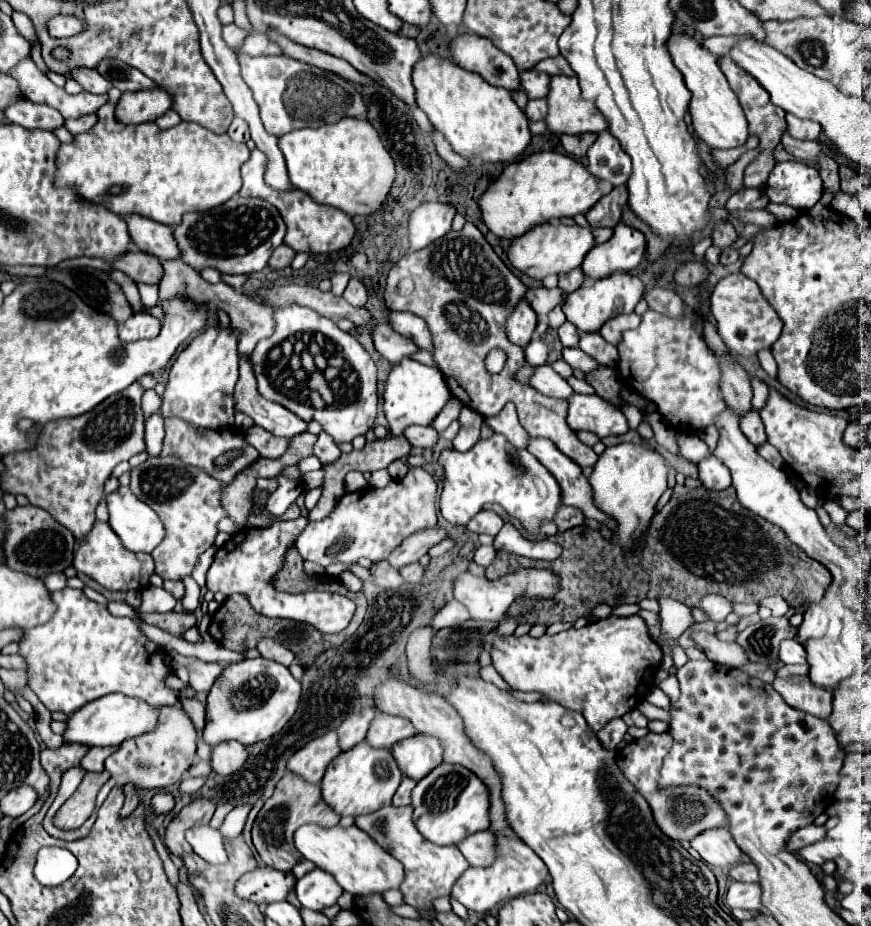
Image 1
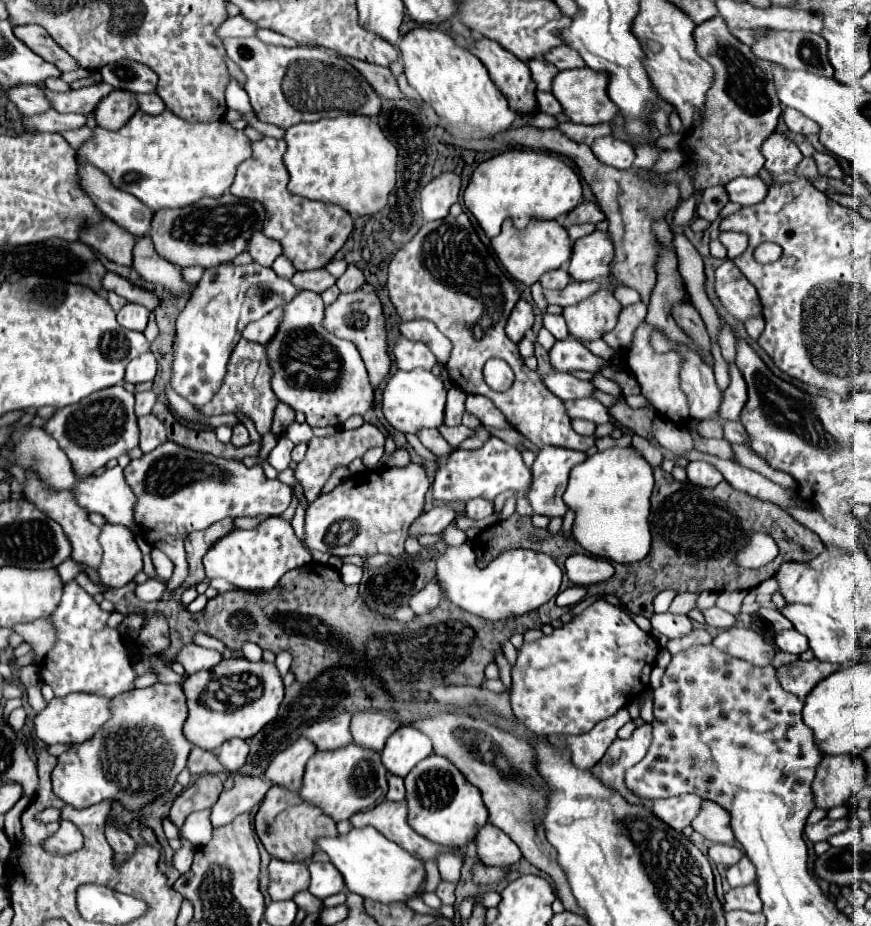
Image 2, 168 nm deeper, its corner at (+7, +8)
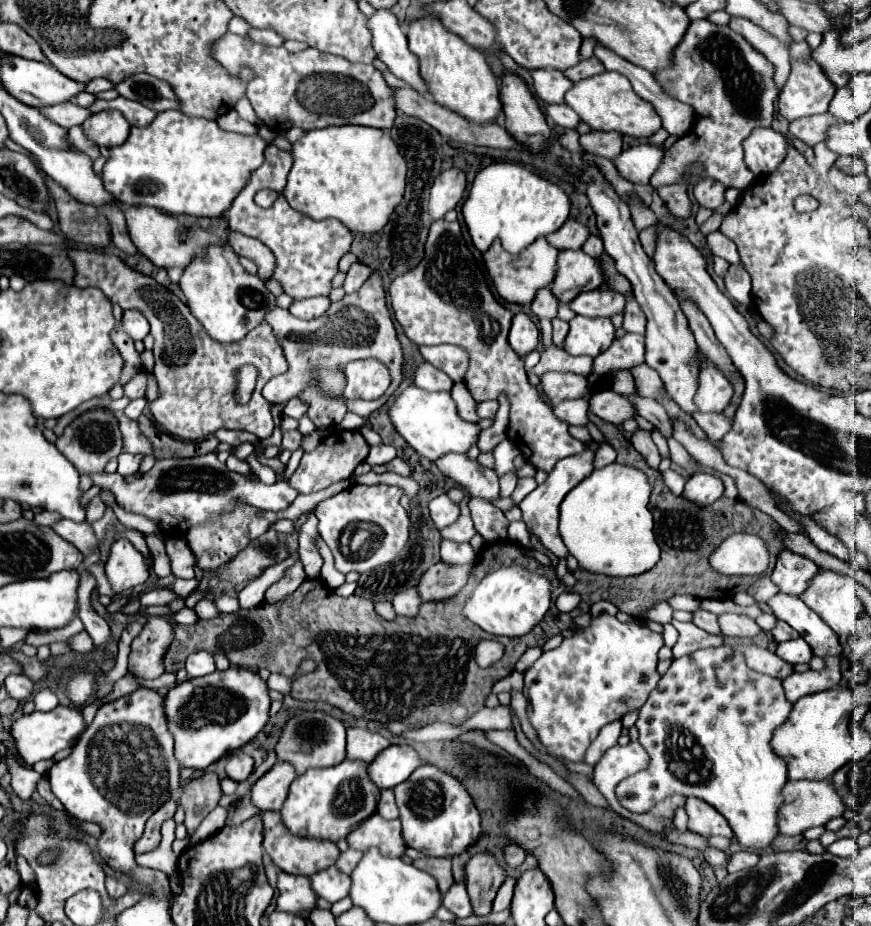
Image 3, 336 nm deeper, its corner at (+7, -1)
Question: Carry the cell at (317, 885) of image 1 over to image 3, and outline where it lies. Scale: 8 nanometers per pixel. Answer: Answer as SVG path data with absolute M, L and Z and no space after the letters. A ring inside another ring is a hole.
M336 866L316 872L314 876L310 876L310 882L314 892L328 902L338 902L346 898L350 892L350 876L344 872L338 872Z

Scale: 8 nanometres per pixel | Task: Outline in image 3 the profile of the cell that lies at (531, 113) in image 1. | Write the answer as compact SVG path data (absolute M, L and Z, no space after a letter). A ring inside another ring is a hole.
M550 104L546 106L546 114L564 128L576 128L576 124L580 122L580 118L576 116L576 112L572 108L568 108L566 104Z

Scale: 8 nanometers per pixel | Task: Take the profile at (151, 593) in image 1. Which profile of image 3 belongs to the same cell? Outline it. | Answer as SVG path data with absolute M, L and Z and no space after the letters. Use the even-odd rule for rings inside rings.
M152 590L148 594L142 594L140 598L150 598L150 604L154 606L164 606L168 602L172 602L176 598L176 594L172 590Z

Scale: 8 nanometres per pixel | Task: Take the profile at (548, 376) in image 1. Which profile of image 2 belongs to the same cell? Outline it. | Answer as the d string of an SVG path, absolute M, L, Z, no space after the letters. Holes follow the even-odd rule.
M550 371L544 377L544 385L562 401L570 401L570 399L580 399L580 397L592 397L594 393L594 385L590 381L580 381L570 373L558 373L558 371Z

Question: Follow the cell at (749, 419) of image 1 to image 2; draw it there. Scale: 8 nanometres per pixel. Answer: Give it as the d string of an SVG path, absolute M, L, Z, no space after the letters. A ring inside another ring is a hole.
M728 363L728 373L730 373L730 385L724 391L724 405L720 405L720 415L724 419L736 419L740 421L740 411L744 407L746 397L746 383L744 377L740 375L740 369L734 363Z

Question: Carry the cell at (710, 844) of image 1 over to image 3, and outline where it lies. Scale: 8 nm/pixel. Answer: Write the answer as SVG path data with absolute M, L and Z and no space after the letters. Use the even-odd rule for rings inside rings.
M688 798L686 802L686 814L688 814L688 830L700 836L726 836L732 838L732 830L724 816L716 812L710 804L704 804L704 800Z

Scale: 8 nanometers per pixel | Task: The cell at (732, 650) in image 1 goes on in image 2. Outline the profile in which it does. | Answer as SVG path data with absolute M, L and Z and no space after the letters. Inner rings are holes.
M732 627L722 631L718 637L714 637L712 641L718 649L746 659L754 665L770 665L776 651L770 643L764 641L762 635L756 635L756 631L752 629L744 629L744 627Z

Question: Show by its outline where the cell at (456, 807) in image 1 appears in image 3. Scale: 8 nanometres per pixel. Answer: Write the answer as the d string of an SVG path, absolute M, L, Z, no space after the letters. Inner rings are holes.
M422 764L404 784L394 788L394 794L400 808L402 836L410 848L424 852L426 856L458 856L476 844L482 832L480 812L468 790L452 774L438 766Z

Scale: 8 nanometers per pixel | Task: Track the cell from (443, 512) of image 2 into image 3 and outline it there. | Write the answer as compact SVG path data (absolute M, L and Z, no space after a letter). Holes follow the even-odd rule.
M442 494L430 502L430 518L438 530L454 524L458 514L460 514L460 508L446 494Z

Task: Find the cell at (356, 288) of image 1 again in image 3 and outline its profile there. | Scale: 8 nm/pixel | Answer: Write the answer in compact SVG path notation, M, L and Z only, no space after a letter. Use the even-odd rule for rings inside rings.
M360 262L352 264L352 268L350 268L348 274L346 274L346 282L344 282L346 294L352 294L352 292L360 290L360 286L368 280L370 274L372 274L372 270L370 270L368 266L364 266L364 264L360 264Z

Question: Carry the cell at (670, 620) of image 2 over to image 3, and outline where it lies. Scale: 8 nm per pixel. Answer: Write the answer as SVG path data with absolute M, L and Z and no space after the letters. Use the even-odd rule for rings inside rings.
M658 602L650 612L648 612L648 618L650 620L656 620L656 622L662 622L662 624L668 624L672 620L672 610L666 602Z

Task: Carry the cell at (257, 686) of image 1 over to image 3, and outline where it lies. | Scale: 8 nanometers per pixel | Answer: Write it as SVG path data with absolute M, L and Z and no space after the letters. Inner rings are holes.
M230 666L224 672L216 670L204 678L190 678L174 686L166 694L164 708L176 740L176 760L186 768L204 770L222 756L242 748L268 724L270 704L266 682L256 672L240 666Z

